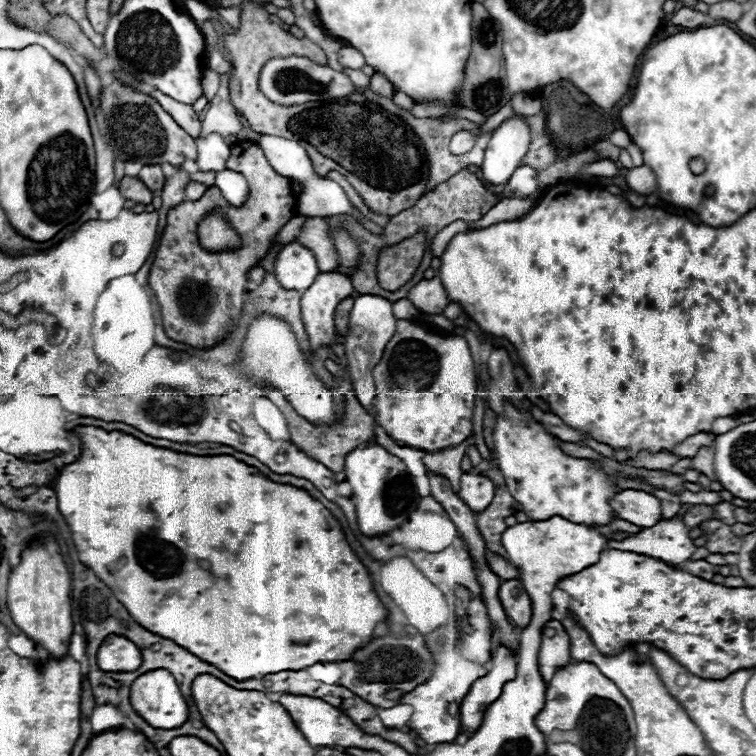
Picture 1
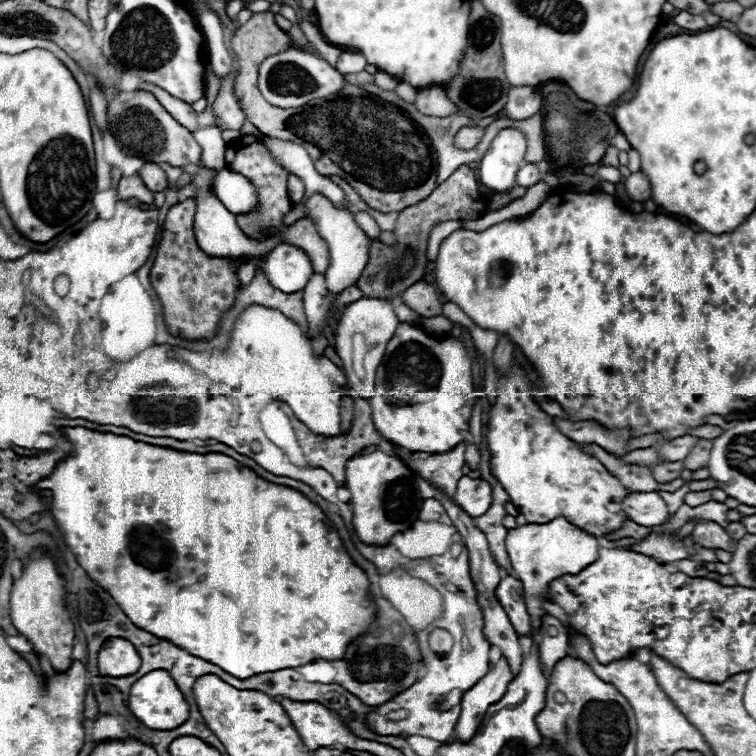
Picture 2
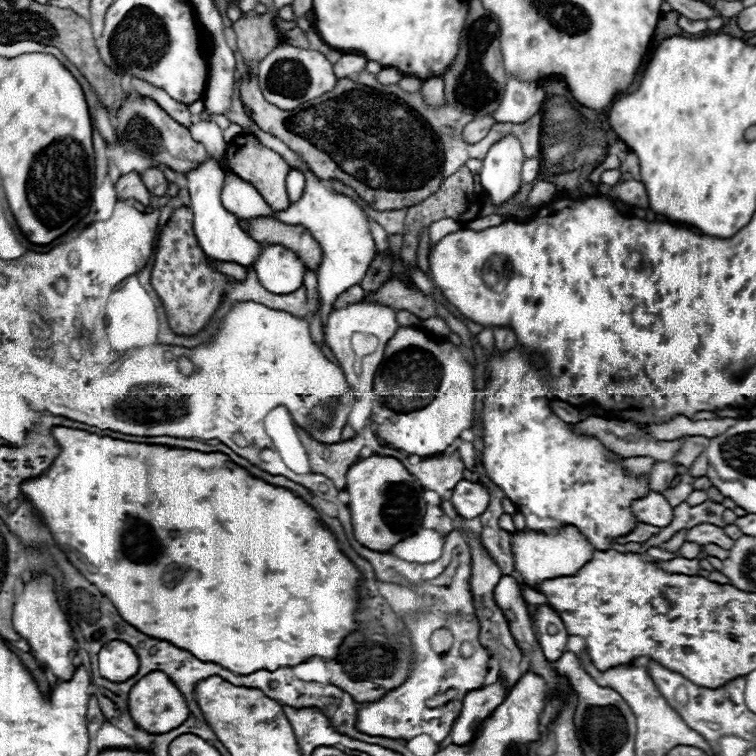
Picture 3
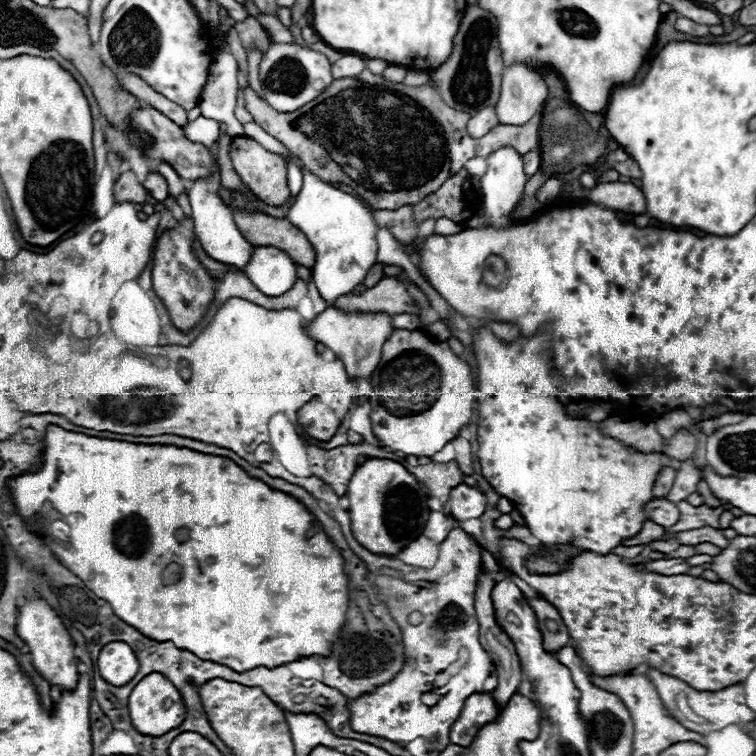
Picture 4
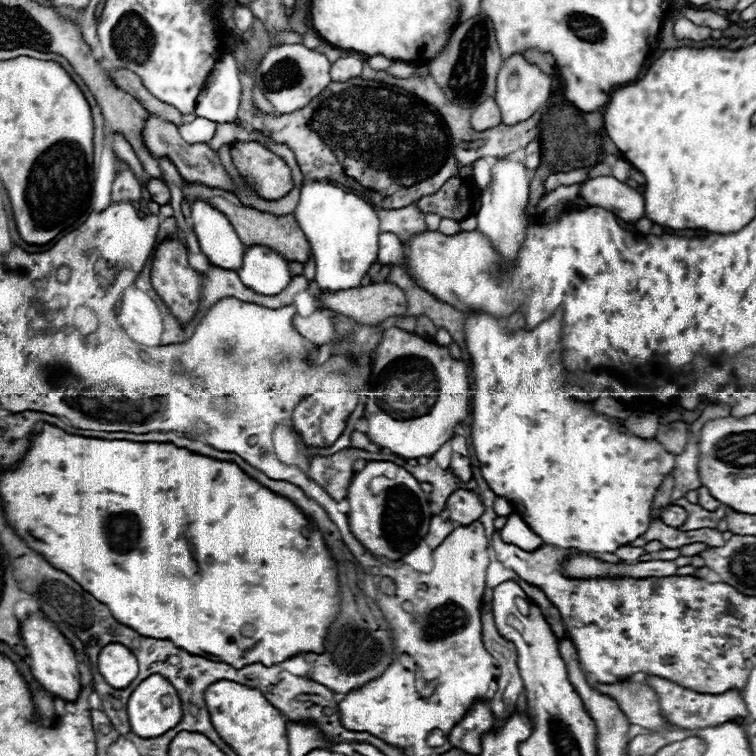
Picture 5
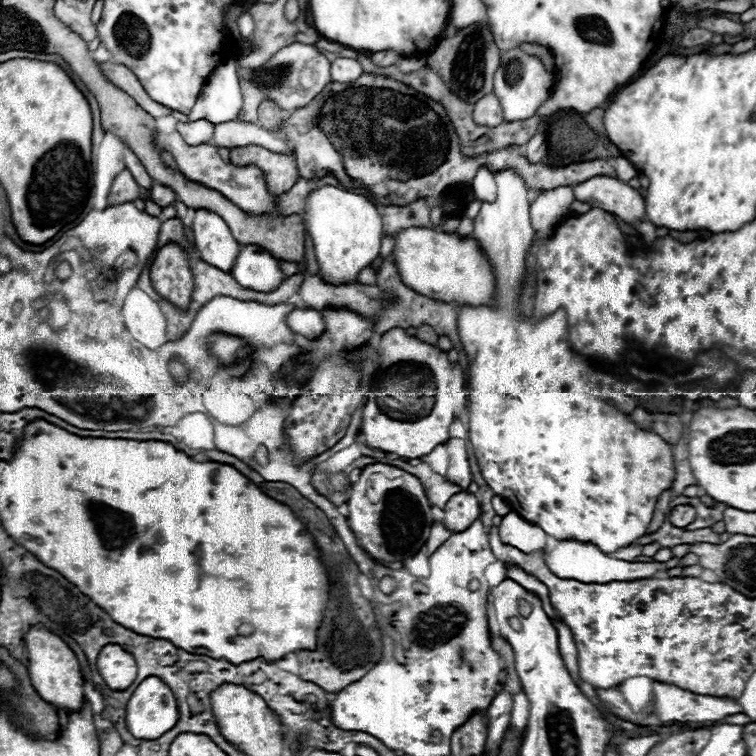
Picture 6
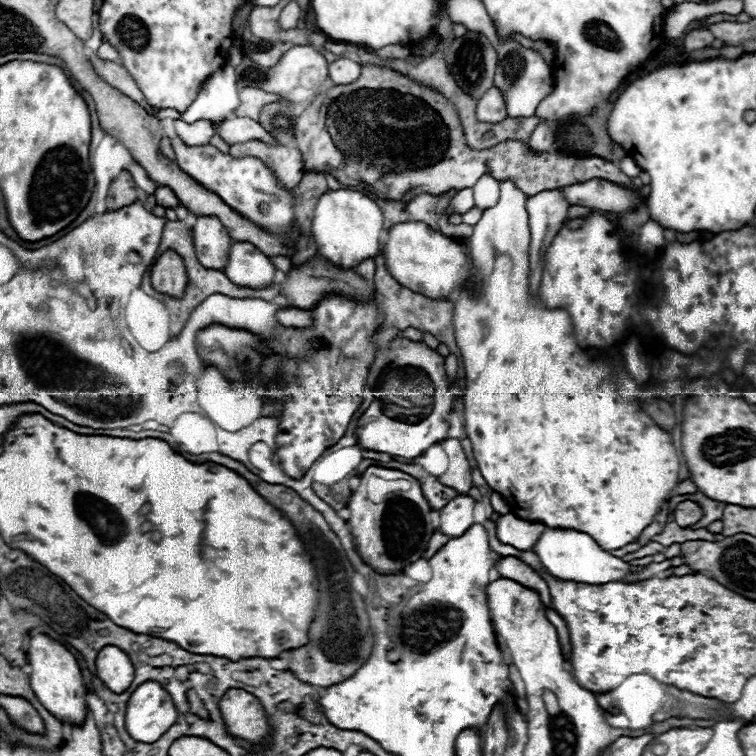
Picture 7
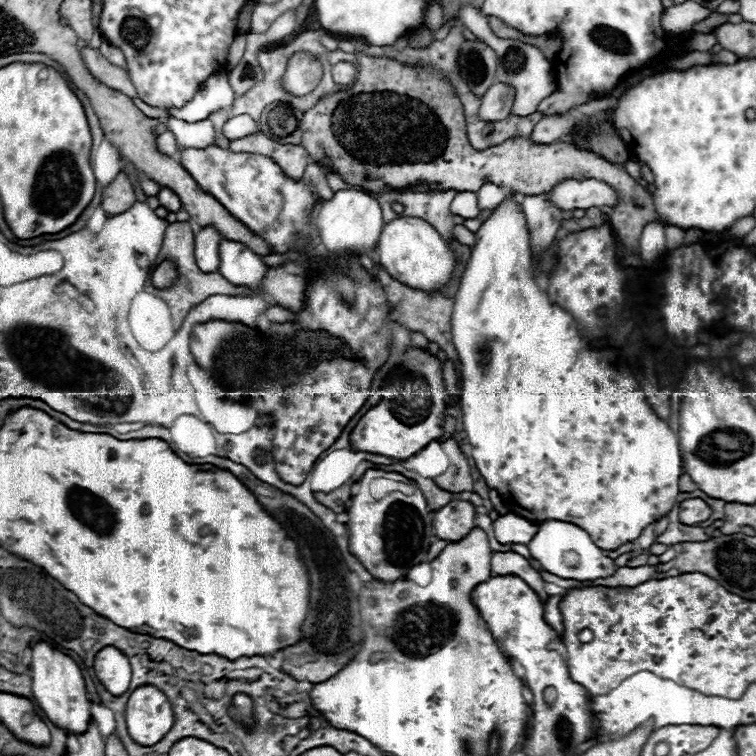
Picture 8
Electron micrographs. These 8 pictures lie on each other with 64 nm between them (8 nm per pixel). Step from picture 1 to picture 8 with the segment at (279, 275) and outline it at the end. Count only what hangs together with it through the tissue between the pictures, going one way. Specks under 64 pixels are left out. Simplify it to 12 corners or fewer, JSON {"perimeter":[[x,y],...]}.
{"perimeter":[[222,240],[218,272],[236,286],[258,286],[268,266],[234,240]]}

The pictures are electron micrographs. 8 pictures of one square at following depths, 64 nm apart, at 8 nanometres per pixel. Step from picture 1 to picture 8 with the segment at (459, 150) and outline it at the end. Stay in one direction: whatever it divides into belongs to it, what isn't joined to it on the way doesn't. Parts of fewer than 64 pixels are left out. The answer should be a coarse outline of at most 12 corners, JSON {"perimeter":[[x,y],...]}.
{"perimeter":[[502,82],[482,96],[478,116],[500,122],[510,116],[514,88]]}

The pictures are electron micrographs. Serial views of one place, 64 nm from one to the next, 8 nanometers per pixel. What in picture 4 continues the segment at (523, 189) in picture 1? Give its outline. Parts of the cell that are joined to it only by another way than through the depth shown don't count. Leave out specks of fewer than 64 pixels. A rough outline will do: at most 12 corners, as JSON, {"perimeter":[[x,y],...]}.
{"perimeter":[[540,152],[524,154],[524,170],[530,176],[540,168]]}

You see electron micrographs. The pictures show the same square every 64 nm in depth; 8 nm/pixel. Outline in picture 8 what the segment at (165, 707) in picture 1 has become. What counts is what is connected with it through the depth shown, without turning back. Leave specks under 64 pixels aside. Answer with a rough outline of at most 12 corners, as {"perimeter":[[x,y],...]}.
{"perimeter":[[156,686],[136,688],[124,710],[128,734],[154,746],[174,724]]}

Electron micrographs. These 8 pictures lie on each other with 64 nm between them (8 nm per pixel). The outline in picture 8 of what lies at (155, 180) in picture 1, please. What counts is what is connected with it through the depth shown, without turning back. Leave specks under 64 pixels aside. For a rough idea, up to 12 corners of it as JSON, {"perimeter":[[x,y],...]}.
{"perimeter":[[170,188],[158,192],[160,206],[168,212],[182,208],[180,198]]}

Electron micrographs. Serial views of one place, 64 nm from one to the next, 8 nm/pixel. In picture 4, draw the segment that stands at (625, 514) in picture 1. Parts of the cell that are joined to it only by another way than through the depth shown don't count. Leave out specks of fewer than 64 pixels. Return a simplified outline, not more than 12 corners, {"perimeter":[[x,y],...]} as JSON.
{"perimeter":[[668,500],[646,504],[646,516],[664,528],[680,520],[680,510]]}

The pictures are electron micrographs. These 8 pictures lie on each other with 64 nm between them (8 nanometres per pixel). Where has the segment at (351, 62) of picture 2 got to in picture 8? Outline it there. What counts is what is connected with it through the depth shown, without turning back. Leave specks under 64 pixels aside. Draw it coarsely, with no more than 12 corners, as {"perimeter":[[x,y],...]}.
{"perimeter":[[348,62],[332,66],[336,84],[352,84],[356,80],[356,66]]}

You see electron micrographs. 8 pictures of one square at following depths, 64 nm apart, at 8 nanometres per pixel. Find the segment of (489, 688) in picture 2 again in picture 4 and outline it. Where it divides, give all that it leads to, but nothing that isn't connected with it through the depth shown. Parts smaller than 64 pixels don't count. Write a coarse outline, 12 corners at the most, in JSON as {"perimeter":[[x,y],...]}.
{"perimeter":[[472,694],[450,728],[450,742],[470,746],[498,718],[492,694]]}

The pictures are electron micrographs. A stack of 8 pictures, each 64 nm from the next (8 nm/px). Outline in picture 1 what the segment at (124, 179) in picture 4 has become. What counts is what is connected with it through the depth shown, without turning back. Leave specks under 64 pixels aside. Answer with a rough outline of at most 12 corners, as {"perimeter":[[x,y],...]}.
{"perimeter":[[124,176],[120,194],[136,204],[150,204],[154,192],[138,178]]}

